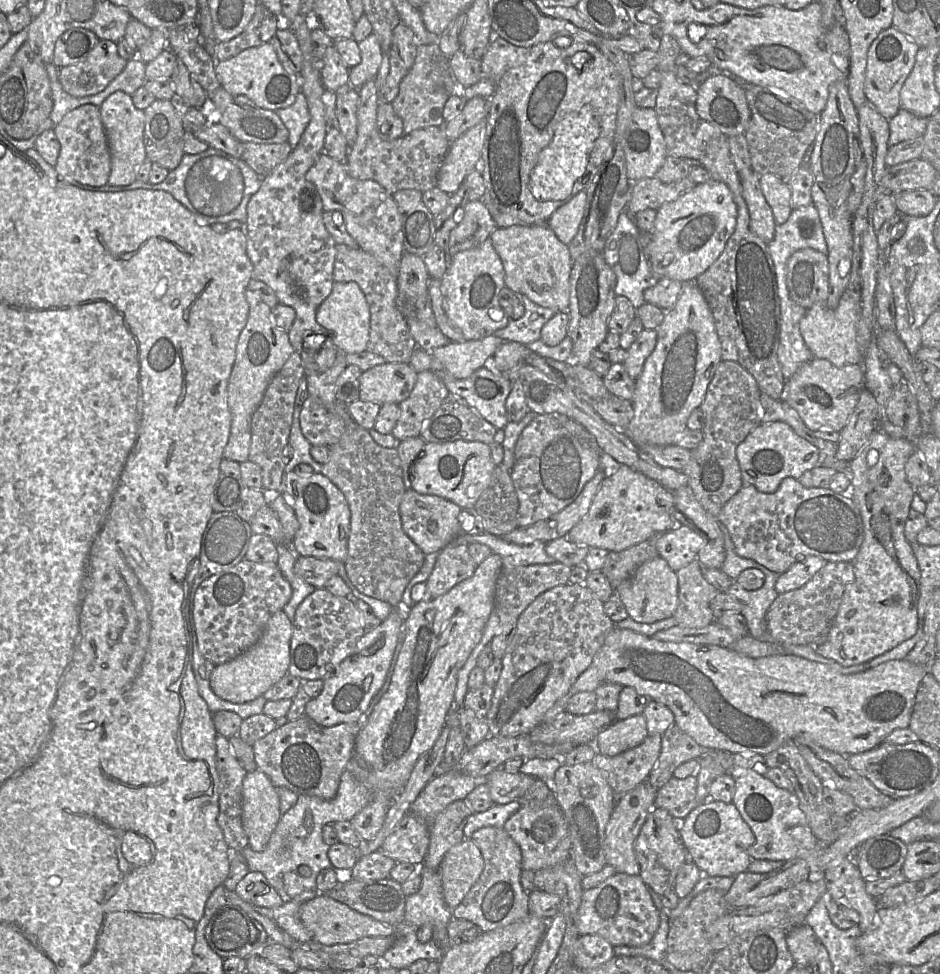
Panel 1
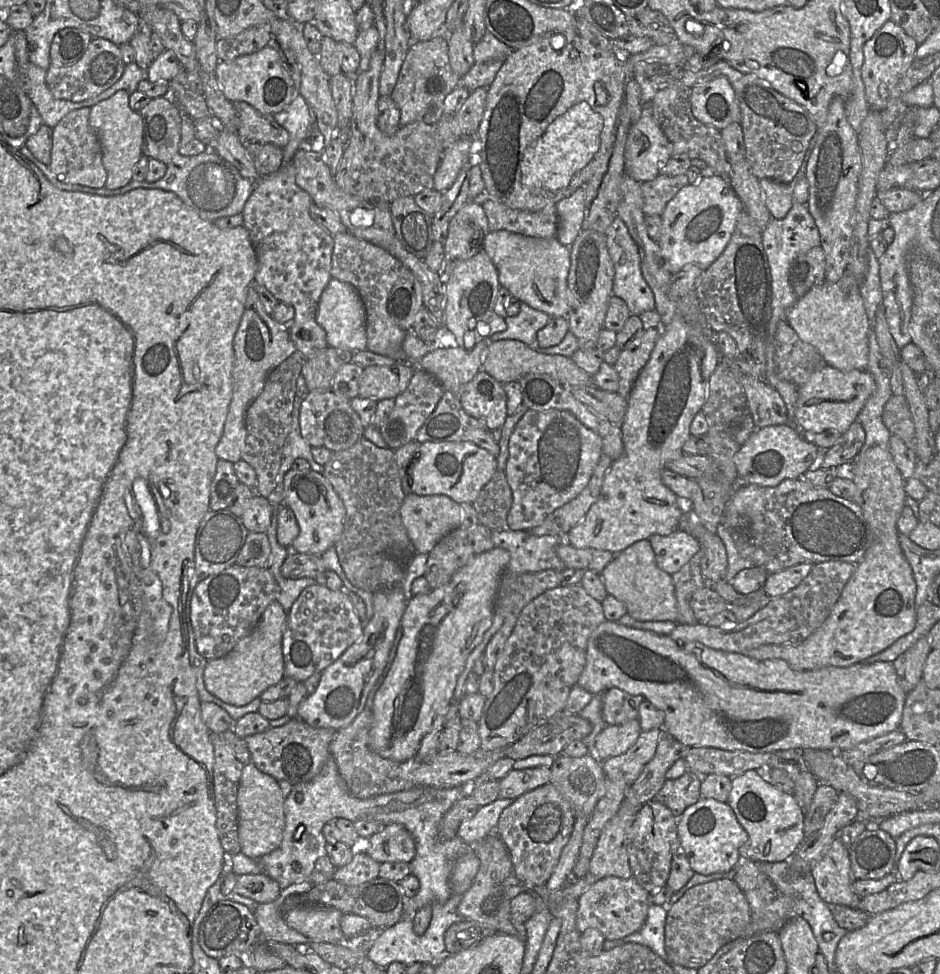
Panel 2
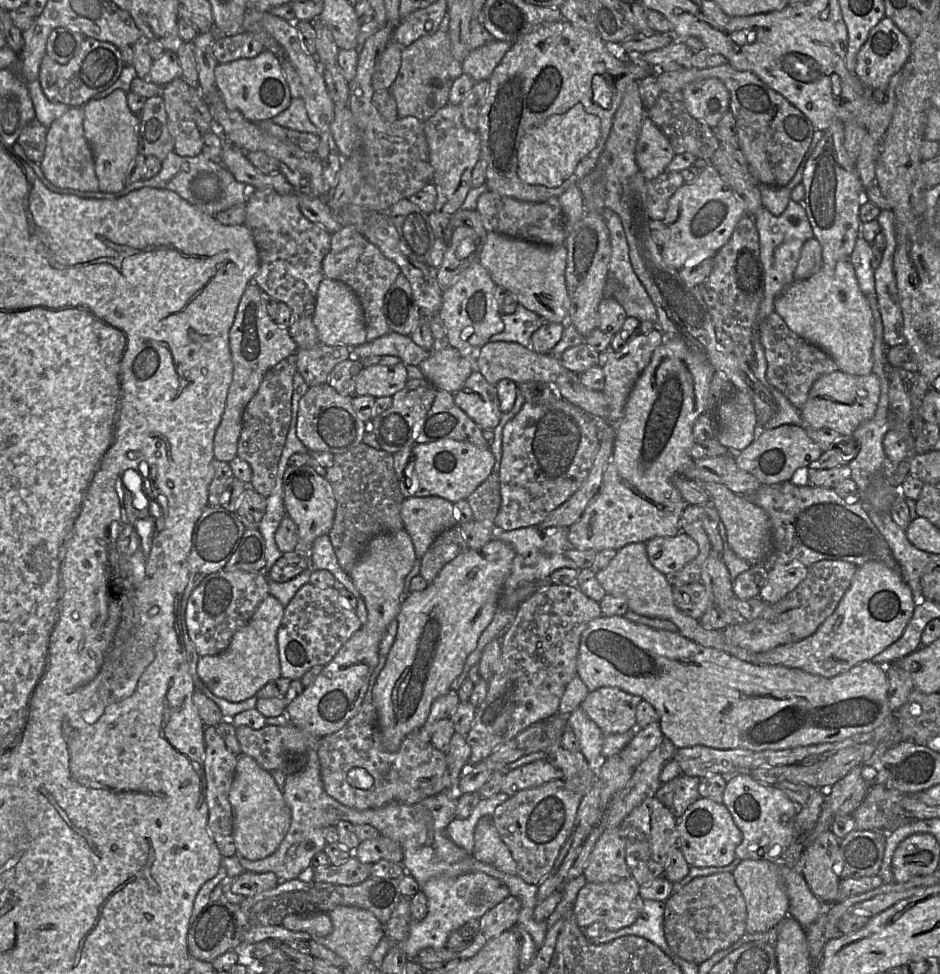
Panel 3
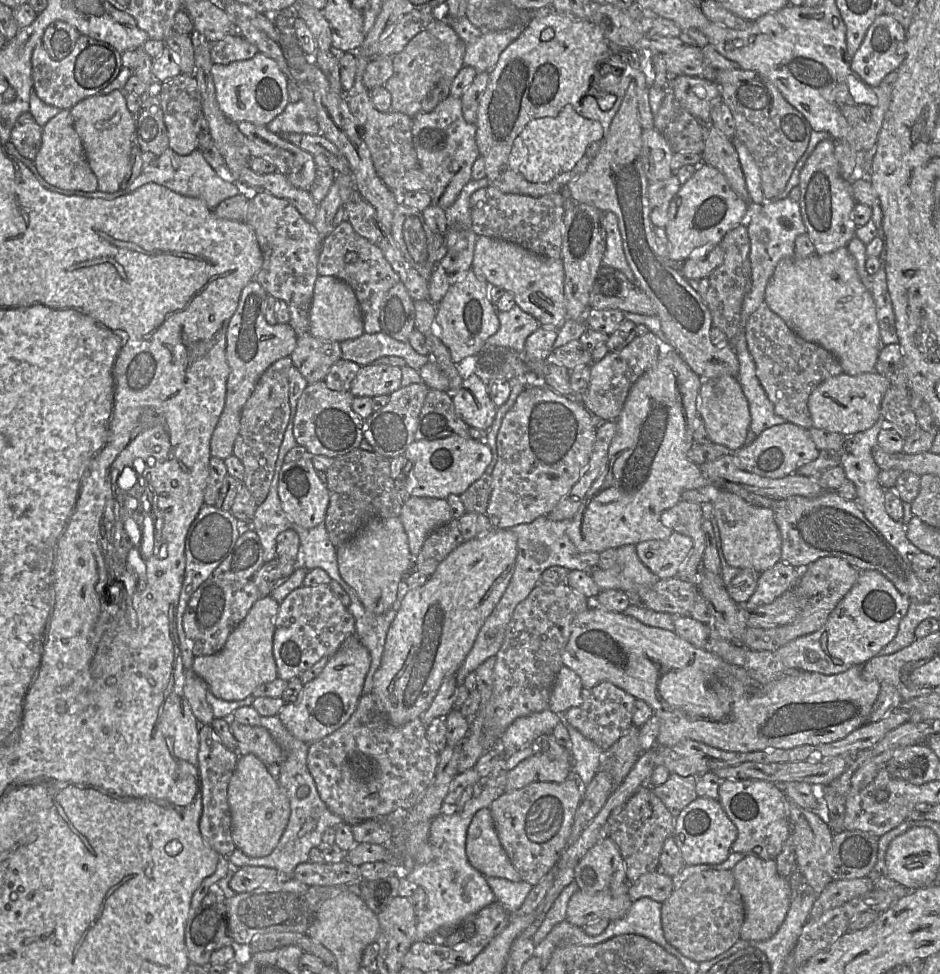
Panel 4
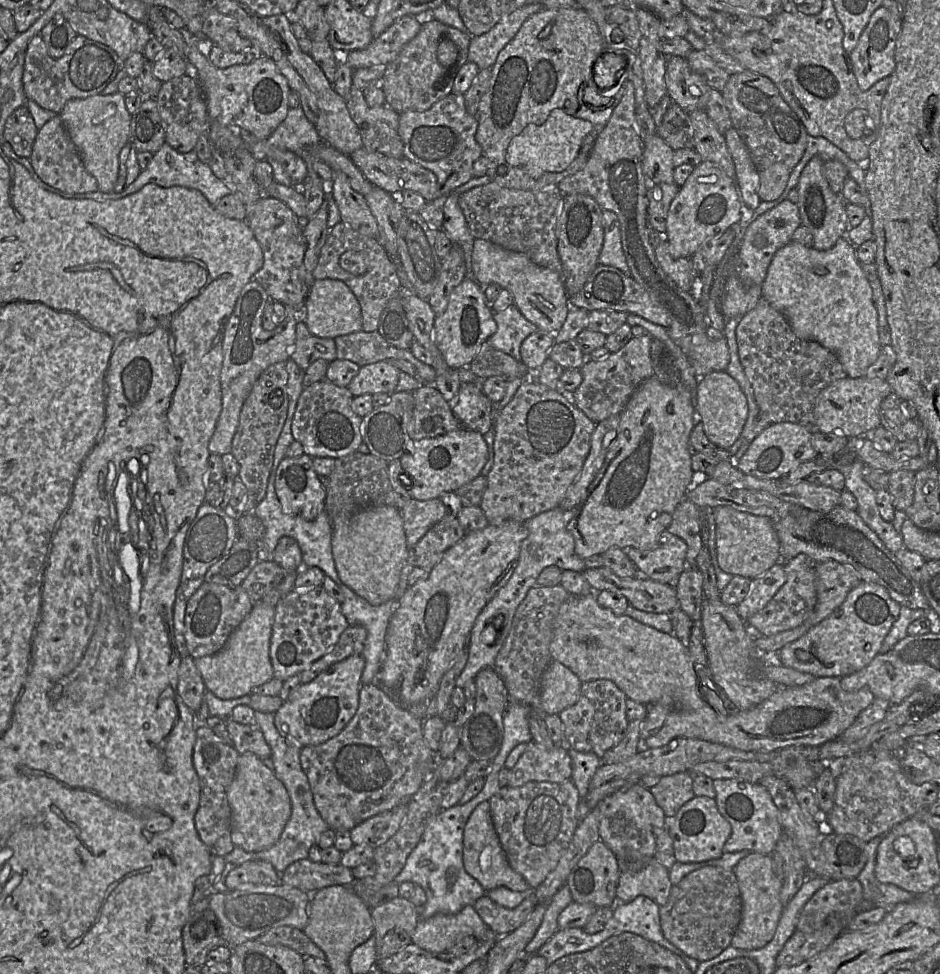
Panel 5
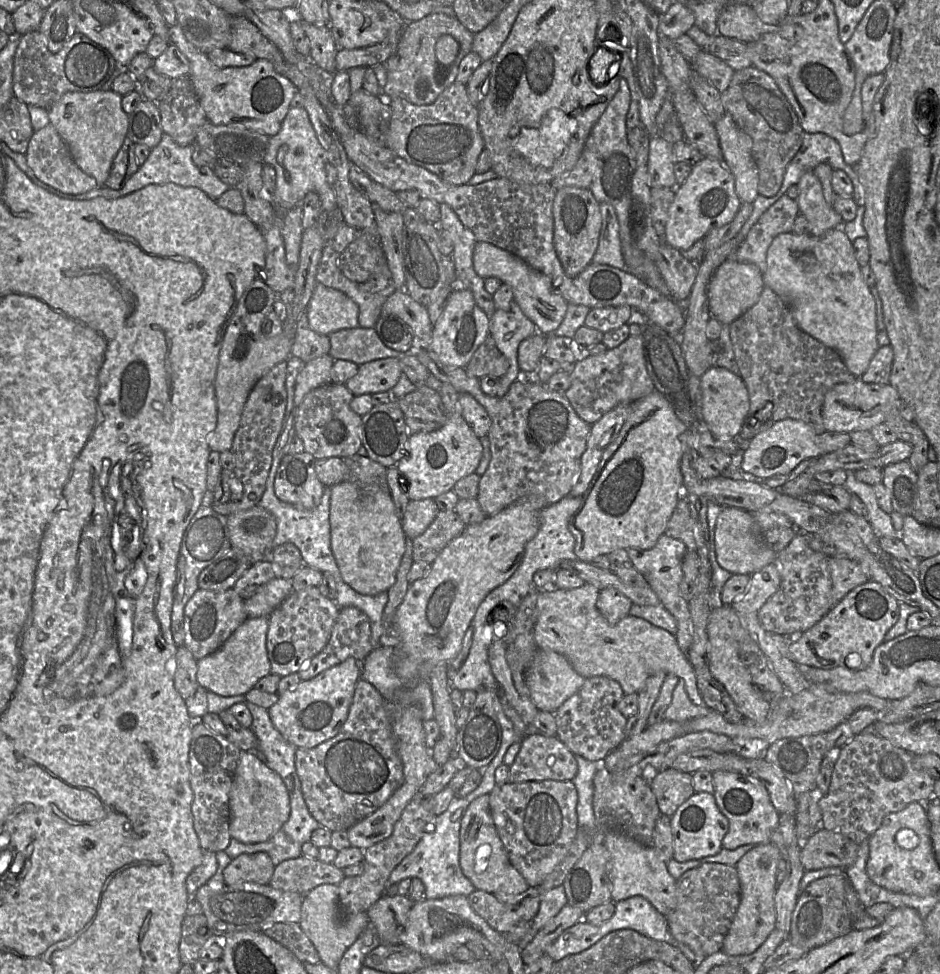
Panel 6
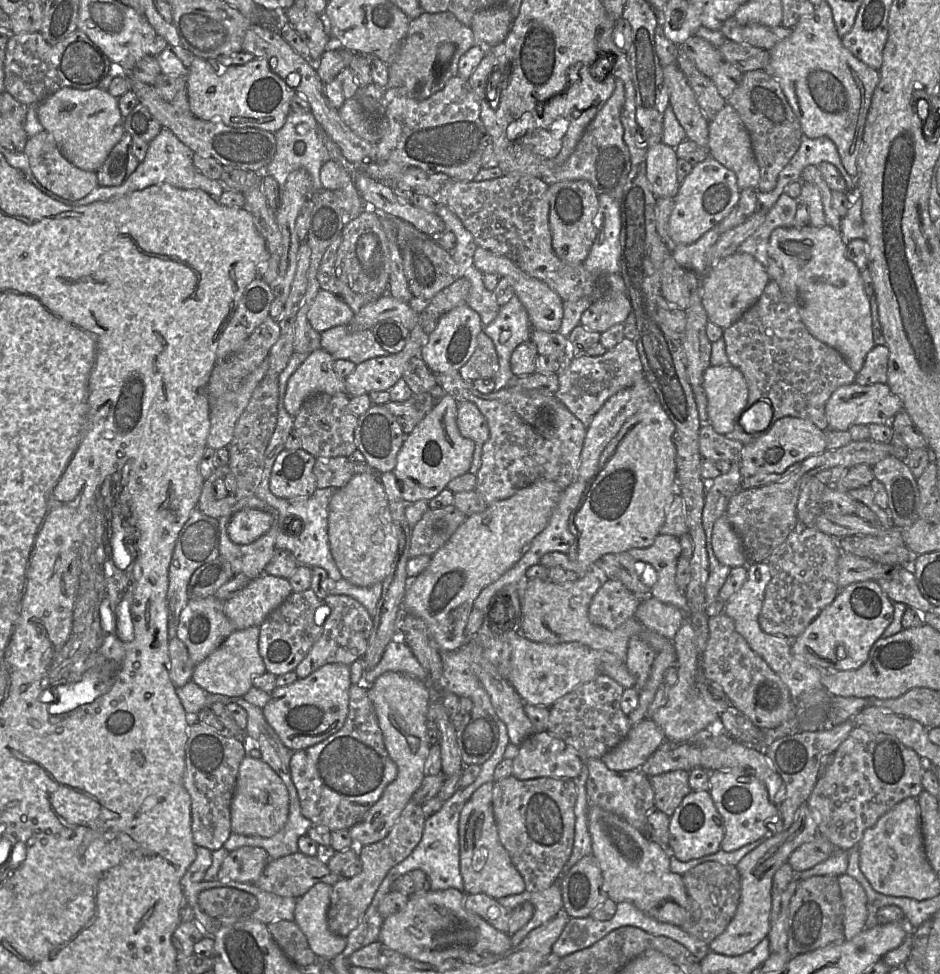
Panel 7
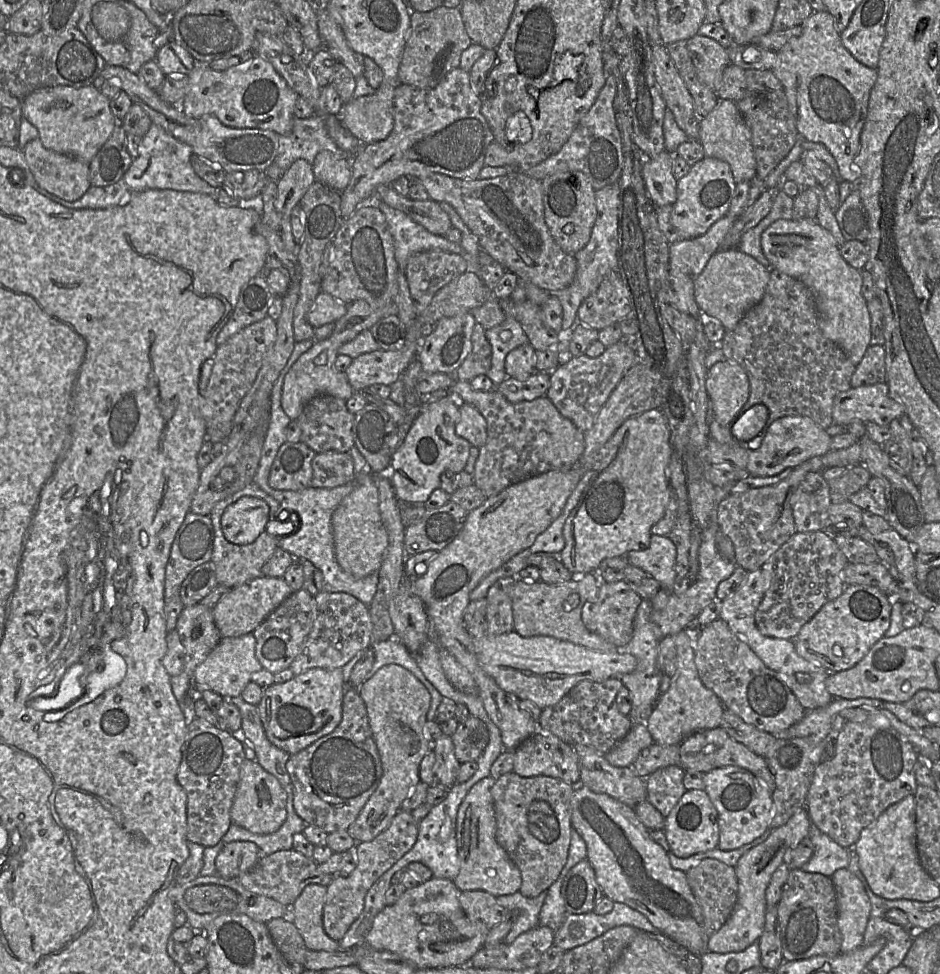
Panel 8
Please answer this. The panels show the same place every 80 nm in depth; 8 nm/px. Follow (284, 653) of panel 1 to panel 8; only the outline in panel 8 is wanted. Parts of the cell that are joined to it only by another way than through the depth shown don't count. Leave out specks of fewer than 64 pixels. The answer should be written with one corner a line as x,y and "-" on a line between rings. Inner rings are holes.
253,633
222,638
207,658
196,667
193,674
194,682
202,687
202,691
211,689
223,697
241,696
253,673
263,669
256,658
255,649
256,640

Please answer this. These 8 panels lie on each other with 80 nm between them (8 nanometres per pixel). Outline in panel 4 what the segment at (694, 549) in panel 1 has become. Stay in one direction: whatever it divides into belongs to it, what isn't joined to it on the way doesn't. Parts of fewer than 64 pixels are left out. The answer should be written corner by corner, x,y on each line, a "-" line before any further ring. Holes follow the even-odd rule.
673,532
667,539
648,540
635,545
643,564
659,579
676,577
693,548
690,537

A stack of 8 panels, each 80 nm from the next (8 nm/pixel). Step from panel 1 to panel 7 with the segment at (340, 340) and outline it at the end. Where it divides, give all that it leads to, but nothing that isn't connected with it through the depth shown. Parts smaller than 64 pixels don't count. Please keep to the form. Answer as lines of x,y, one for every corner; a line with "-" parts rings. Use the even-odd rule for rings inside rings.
320,289
307,317
311,327
322,333
335,326
347,326
354,315
353,310
342,299
329,291

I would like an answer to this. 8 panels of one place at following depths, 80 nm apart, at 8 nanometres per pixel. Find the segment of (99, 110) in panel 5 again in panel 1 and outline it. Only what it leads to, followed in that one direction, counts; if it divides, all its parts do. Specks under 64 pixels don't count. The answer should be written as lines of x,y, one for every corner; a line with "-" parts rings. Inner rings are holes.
123,91
112,93
99,109
111,155
111,172
107,185
125,186
132,184
136,181
138,169
147,158
144,144
144,111
136,108
132,96

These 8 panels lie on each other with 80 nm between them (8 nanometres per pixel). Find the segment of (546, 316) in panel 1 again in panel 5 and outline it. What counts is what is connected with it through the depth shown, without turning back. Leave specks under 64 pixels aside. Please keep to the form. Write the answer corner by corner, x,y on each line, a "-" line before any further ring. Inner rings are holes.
514,303
501,312
495,312
493,317
497,323
497,330
487,342
517,361
522,361
522,342
538,330
537,326
528,321

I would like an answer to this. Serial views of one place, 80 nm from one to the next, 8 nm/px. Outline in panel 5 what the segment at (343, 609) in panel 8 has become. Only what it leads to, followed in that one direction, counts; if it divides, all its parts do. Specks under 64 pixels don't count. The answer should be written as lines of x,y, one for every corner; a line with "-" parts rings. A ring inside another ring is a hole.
349,625
341,634
337,643
321,658
316,660
309,669
301,672
301,683
315,679
322,671
332,664
342,661
351,655
362,654
367,638
367,630
361,625

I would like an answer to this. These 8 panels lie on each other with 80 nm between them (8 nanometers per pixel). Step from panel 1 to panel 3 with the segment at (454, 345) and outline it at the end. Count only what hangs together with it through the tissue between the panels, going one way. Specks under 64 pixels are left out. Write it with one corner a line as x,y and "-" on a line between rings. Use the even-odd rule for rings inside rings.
448,346
432,351
430,357
417,367
438,390
455,395
477,370
477,360
475,355
463,356
457,349

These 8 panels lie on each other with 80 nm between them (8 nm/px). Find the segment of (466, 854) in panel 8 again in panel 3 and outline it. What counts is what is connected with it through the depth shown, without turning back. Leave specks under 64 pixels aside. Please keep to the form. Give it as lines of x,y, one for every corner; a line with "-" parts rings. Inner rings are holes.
483,816
478,820
474,830
472,856
503,873
517,875
516,863
510,850
501,840
492,816

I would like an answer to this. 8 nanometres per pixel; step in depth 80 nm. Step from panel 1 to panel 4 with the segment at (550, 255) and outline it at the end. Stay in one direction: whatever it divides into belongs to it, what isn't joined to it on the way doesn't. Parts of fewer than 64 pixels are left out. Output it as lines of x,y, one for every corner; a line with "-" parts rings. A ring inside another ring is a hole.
478,236
471,269
487,284
511,292
516,305
537,319
541,326
560,330
567,320
563,267
561,258
539,256
514,243

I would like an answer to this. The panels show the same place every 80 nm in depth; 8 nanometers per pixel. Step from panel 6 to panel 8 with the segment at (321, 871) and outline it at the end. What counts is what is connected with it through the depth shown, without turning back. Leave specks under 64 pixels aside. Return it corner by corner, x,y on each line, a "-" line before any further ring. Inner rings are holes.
282,850
270,855
261,855
258,862
237,880
248,891
274,899
291,907
304,888
310,884
330,885
334,875
325,874
318,869
318,863
296,850

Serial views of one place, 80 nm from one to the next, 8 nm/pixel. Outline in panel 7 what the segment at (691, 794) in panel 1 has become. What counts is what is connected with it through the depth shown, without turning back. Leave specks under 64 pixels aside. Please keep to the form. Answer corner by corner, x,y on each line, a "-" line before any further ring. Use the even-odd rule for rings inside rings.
675,770
649,777
654,791
655,809
671,817
683,799
692,791
689,772

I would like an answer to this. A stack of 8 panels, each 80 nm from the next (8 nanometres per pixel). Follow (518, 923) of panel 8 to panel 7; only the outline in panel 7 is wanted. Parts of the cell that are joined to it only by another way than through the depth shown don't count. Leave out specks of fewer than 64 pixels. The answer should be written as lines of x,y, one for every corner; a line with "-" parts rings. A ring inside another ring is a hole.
558,883
540,892
524,891
520,894
501,897
498,902
509,909
514,909
523,902
530,902
534,906
531,920
511,935
512,947
519,945
533,929
548,922
563,909
562,889

